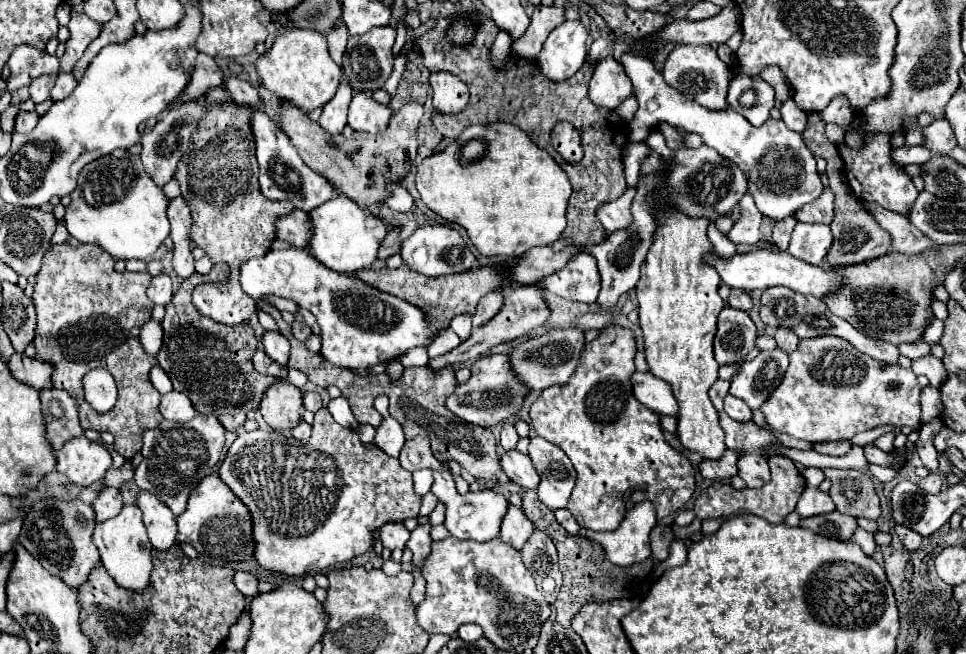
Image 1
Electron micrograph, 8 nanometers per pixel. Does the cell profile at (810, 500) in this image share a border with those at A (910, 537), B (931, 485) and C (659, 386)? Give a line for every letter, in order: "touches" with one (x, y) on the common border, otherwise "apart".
A: apart
B: apart
C: apart

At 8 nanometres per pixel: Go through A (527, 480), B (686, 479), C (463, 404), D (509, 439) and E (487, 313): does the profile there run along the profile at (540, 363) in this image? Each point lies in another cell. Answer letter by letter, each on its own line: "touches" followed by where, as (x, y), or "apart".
A: apart
B: touches (571, 374)
C: touches (517, 374)
D: apart
E: apart

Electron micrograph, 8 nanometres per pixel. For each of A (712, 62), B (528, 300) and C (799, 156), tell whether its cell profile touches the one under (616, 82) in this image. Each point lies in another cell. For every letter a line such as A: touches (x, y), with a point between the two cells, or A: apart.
A: apart
B: apart
C: touches (627, 76)

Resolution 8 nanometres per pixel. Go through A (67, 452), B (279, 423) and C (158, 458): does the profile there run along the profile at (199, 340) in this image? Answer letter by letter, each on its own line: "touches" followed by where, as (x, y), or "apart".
A: apart
B: touches (265, 391)
C: touches (215, 417)

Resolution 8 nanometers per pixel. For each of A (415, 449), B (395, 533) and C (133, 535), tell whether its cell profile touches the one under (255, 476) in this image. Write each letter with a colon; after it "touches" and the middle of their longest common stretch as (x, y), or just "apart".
A: touches (403, 467)
B: touches (391, 522)
C: apart

